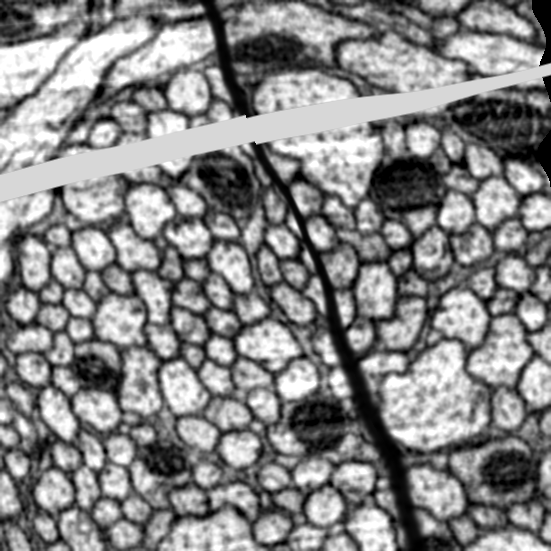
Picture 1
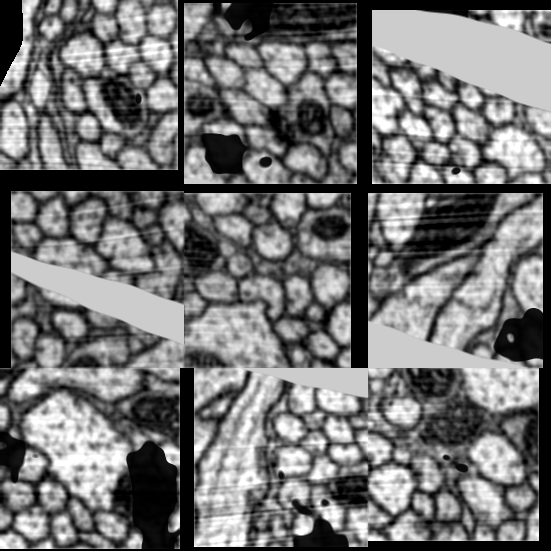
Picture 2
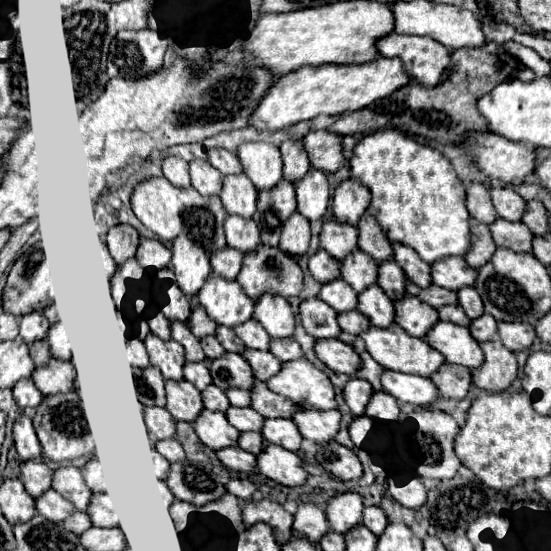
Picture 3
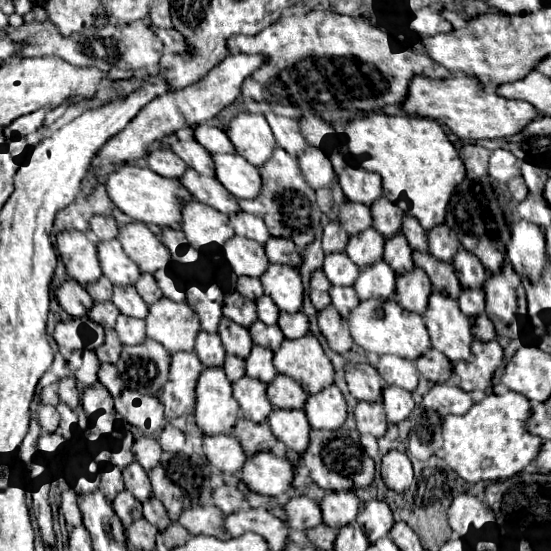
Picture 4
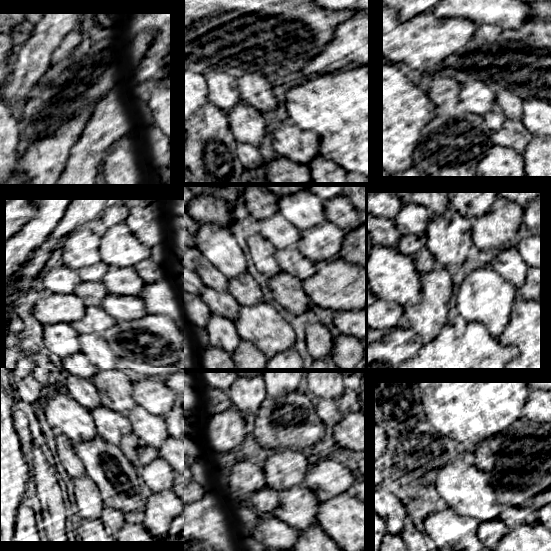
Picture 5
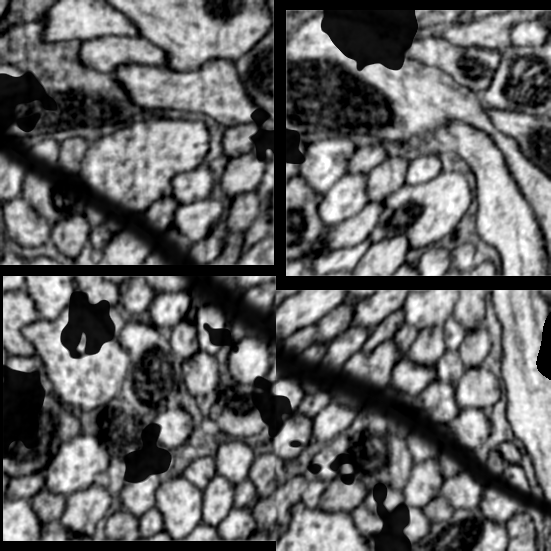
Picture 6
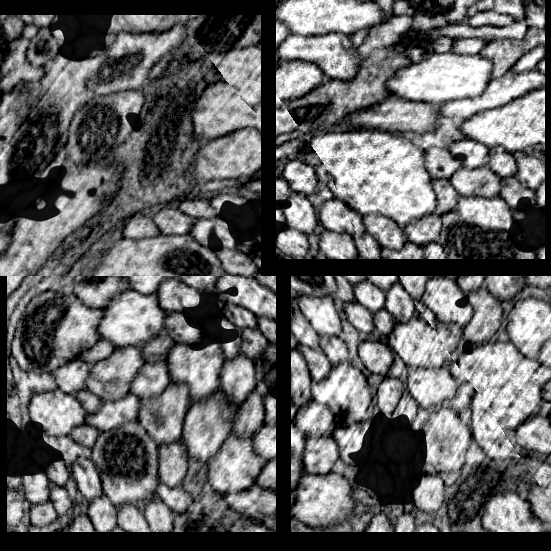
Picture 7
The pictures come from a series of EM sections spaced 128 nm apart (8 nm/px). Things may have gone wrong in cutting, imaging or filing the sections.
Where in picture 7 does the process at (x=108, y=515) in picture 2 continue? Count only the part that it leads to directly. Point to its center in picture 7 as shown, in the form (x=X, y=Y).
(x=424, y=231)

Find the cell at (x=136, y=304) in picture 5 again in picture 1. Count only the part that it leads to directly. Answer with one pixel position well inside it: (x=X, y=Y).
(x=80, y=330)

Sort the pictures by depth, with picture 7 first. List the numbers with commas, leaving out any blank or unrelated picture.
7, 3, 6, 2, 5, 4, 1

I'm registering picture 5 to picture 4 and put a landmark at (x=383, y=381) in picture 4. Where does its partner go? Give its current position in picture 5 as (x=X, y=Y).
(x=330, y=332)

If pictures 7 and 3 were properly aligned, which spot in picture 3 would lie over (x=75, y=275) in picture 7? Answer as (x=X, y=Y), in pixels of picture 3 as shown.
(x=135, y=199)

